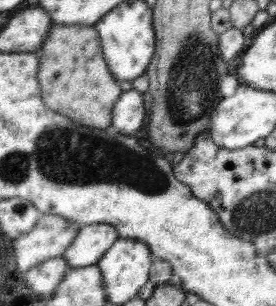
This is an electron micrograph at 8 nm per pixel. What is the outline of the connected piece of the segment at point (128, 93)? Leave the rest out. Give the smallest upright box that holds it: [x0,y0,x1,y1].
[109,87,147,134]

